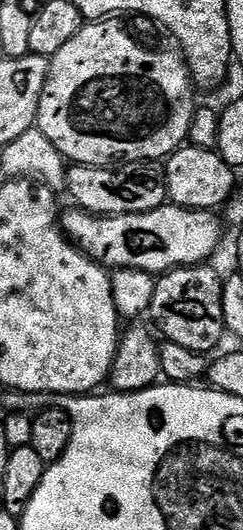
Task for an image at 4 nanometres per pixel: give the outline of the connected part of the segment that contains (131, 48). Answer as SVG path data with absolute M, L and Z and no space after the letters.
M93 20L88 24L82 25L81 31L75 36L75 40L67 40L67 44L63 44L63 48L59 48L59 52L55 52L55 56L49 63L49 71L47 72L47 80L43 84L43 96L39 96L39 112L37 113L36 129L43 132L43 136L47 136L47 140L51 140L51 144L55 144L55 148L65 158L66 163L76 164L78 166L100 166L102 168L108 167L110 164L132 164L135 162L157 162L158 160L168 159L169 155L174 154L176 150L181 149L186 145L189 137L189 129L191 128L191 120L193 114L197 111L199 99L196 98L195 87L193 85L193 77L189 74L189 63L185 61L180 53L168 54L165 50L148 50L145 46L140 46L123 27L120 26L120 21L117 20Z

